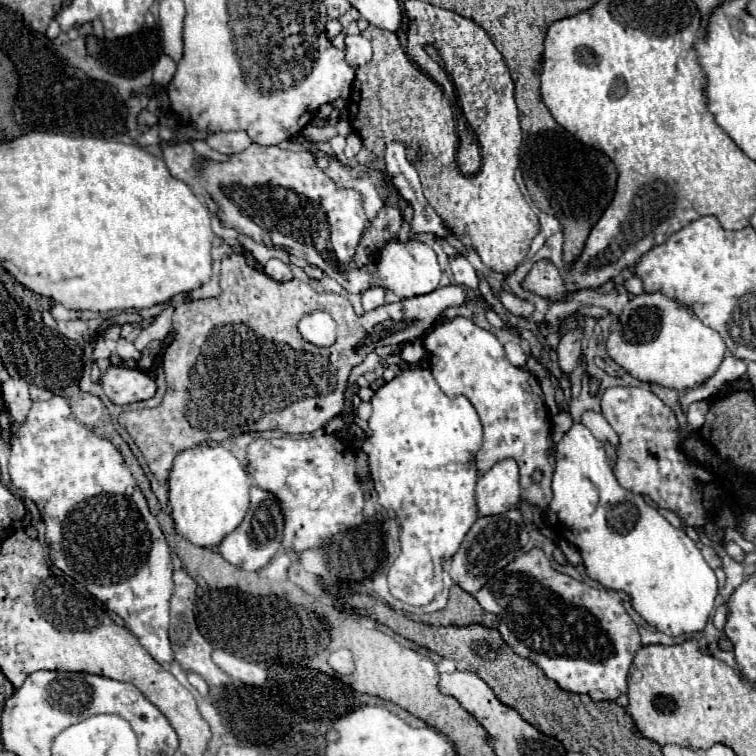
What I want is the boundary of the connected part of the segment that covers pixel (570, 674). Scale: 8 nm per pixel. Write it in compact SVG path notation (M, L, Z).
M531 548L513 562L509 562L501 572L497 572L477 594L477 602L499 616L499 632L503 640L523 658L537 664L547 678L555 680L565 692L587 694L593 700L615 700L627 694L627 680L633 668L635 654L641 650L639 628L627 614L623 606L621 592L597 590L583 582L573 580L549 566L547 556L539 548Z

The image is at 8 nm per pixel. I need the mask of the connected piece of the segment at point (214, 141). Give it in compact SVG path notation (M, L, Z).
M241 130L239 132L215 132L207 136L207 144L213 150L231 156L231 154L243 152L251 144L251 138Z

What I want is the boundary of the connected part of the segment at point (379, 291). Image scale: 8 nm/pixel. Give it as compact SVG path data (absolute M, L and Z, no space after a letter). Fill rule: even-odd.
M375 286L375 288L371 288L371 290L367 290L365 294L363 294L363 310L365 312L369 312L369 310L375 310L377 306L381 306L385 300L385 288L379 288L379 286Z

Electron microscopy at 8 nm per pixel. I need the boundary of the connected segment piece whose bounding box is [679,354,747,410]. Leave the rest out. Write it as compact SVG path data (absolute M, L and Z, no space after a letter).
M725 356L725 360L721 362L719 370L699 388L693 388L689 392L685 392L683 396L679 396L679 406L681 410L689 410L689 406L693 402L699 402L699 400L707 400L711 396L715 396L715 392L725 386L727 382L733 382L733 380L739 380L743 374L747 372L747 364L741 360L741 358L735 358L735 356Z

